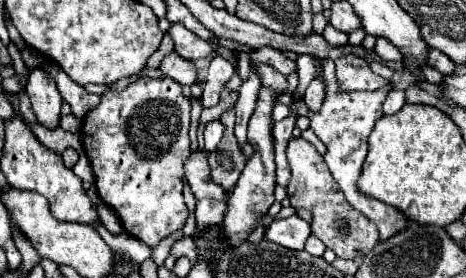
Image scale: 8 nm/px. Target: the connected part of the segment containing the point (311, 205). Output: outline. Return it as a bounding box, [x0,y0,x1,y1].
[286,137,378,259]

